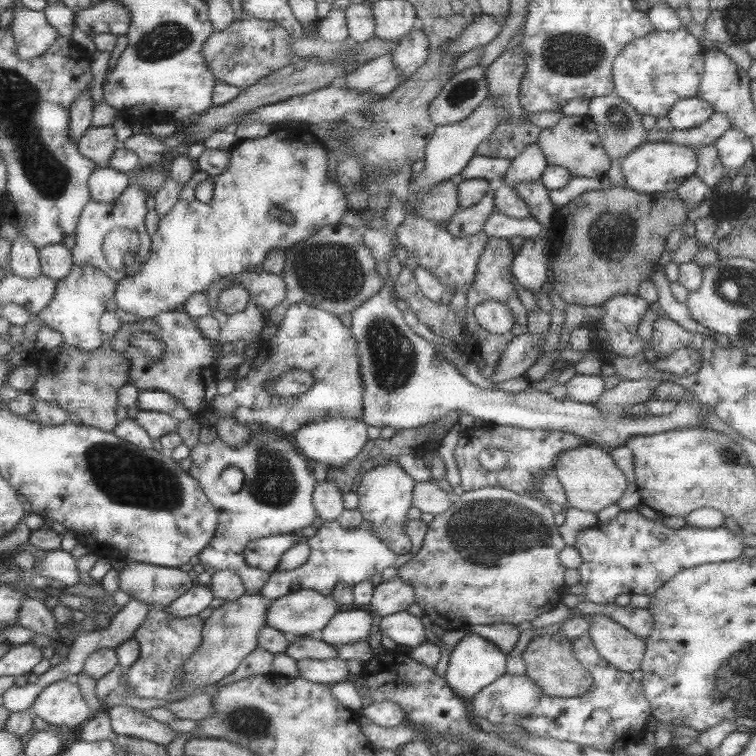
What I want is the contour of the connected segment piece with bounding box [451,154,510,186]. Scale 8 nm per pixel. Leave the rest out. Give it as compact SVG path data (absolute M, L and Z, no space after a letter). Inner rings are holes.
M473 155L465 169L457 176L451 178L451 182L457 186L459 176L461 180L469 180L473 178L481 178L483 180L503 179L510 160L499 157L486 157L485 155Z

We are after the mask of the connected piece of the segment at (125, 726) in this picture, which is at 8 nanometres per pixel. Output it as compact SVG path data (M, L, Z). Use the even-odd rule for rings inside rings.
M126 706L107 708L110 728L117 736L129 736L165 746L175 738L167 725L151 719L138 710Z

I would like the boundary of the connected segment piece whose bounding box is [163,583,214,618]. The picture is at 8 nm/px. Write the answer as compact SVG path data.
M195 583L192 588L173 600L163 610L175 618L191 617L209 607L209 603L213 598L211 590L206 585Z

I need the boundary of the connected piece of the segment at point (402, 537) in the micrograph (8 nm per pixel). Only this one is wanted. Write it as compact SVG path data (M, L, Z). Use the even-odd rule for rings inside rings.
M391 460L384 465L376 464L372 469L365 471L353 486L357 495L357 506L355 509L361 513L362 520L371 523L371 529L375 531L378 539L383 539L385 544L395 554L403 554L410 549L410 542L403 525L407 510L411 508L411 491L415 482Z

